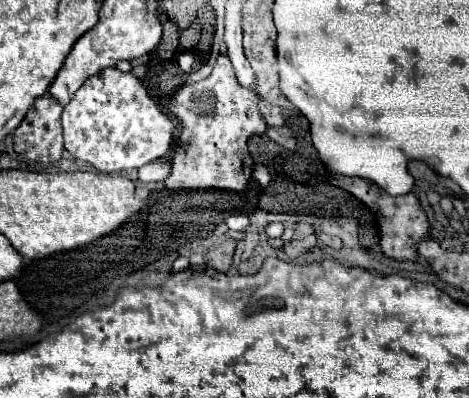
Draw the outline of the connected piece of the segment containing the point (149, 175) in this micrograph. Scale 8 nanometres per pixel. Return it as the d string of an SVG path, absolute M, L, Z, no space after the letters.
M154 161L154 163L148 163L148 165L144 165L144 167L138 169L138 179L140 181L160 181L168 173L170 173L170 163L166 163L166 161Z

